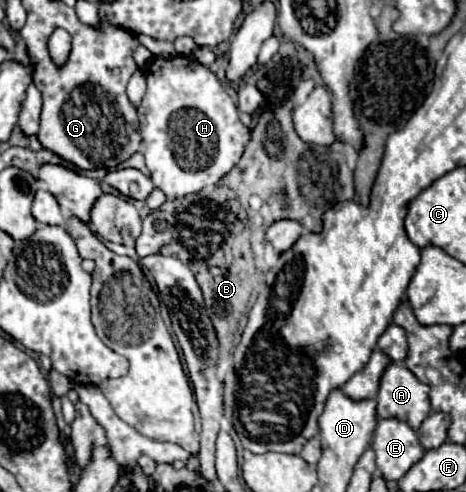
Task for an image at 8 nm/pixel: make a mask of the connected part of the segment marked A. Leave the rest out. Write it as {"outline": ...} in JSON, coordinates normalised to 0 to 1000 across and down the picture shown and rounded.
{"outline":[[[839,738],[818,766],[809,843],[818,852],[852,848],[895,876],[921,839],[925,827],[916,783],[908,783],[873,746]]]}

